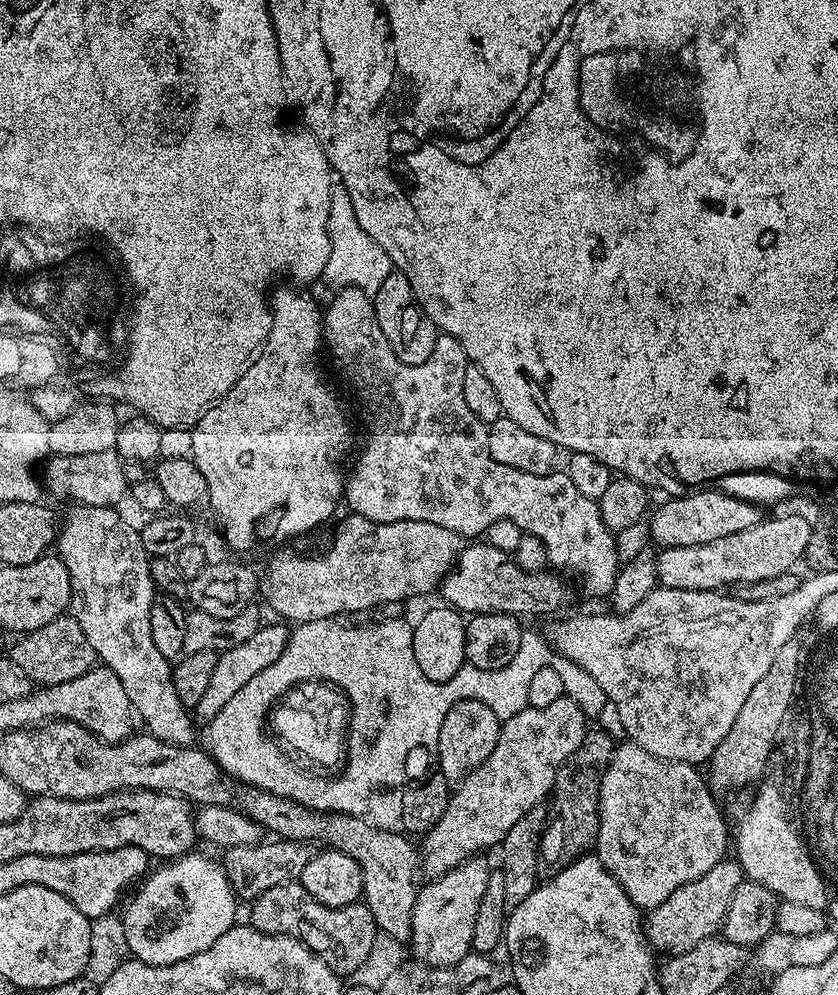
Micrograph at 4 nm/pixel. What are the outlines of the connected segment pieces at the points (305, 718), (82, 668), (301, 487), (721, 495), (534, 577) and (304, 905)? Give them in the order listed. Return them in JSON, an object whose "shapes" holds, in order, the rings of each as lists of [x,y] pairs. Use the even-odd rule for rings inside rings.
{"shapes":[[[[301,680],[286,695],[281,696],[273,707],[270,728],[281,745],[289,744],[306,759],[316,764],[339,765],[346,752],[349,717],[349,703],[339,688],[325,684],[322,680]]],[[[71,614],[54,618],[54,622],[46,622],[46,626],[38,630],[25,632],[17,640],[20,641],[13,646],[10,659],[36,686],[70,682],[89,672],[97,663],[95,650]]],[[[273,287],[270,292],[270,307],[272,309],[270,334],[260,345],[256,355],[252,357],[239,378],[236,379],[230,391],[217,400],[192,429],[194,450],[190,459],[202,470],[202,476],[208,483],[207,503],[209,505],[212,503],[213,510],[220,512],[220,520],[224,523],[225,530],[232,535],[233,542],[244,552],[250,551],[255,546],[256,540],[286,540],[290,536],[308,532],[311,528],[318,527],[323,520],[330,519],[335,514],[336,507],[342,504],[344,495],[346,472],[345,469],[340,469],[340,459],[352,448],[352,428],[348,425],[348,416],[344,413],[339,398],[332,393],[331,386],[324,381],[324,372],[320,369],[320,352],[322,356],[322,337],[324,335],[321,305],[316,305],[315,298],[303,287],[279,287]]],[[[692,490],[682,496],[672,496],[665,504],[651,509],[647,521],[652,536],[660,548],[674,546],[702,546],[714,542],[717,538],[726,538],[726,534],[742,534],[750,526],[758,526],[762,519],[762,508],[749,500],[739,500],[725,492],[715,490]]],[[[472,542],[460,551],[447,576],[439,585],[438,592],[444,595],[443,602],[461,614],[481,612],[506,612],[517,617],[540,616],[552,612],[564,604],[564,584],[552,570],[527,572],[518,566],[515,559],[506,558],[506,553],[487,542]]],[[[295,882],[271,887],[270,890],[266,890],[265,893],[253,899],[250,906],[252,906],[251,927],[271,936],[296,937],[314,955],[322,958],[322,962],[326,962],[326,966],[330,966],[330,970],[334,970],[337,976],[341,978],[354,975],[372,956],[372,947],[376,944],[378,929],[374,922],[374,914],[370,914],[370,910],[363,902],[342,906],[341,908],[322,906],[322,902],[318,902],[300,883]]]]}

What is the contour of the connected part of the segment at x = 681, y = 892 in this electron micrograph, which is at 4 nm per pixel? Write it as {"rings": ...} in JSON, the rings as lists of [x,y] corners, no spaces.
{"rings":[[[725,858],[718,866],[706,870],[706,874],[702,874],[702,878],[698,878],[686,886],[678,886],[678,890],[674,890],[674,894],[670,894],[670,898],[666,898],[666,902],[662,902],[662,906],[651,909],[643,917],[644,936],[648,939],[649,946],[657,953],[664,952],[665,957],[677,956],[686,950],[694,950],[694,946],[698,946],[698,942],[717,935],[723,929],[726,910],[730,910],[730,898],[734,898],[734,890],[738,890],[738,886],[745,879],[740,863],[734,858]]]}

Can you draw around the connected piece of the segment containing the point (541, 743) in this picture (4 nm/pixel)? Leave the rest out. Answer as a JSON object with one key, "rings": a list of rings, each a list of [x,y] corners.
{"rings":[[[565,694],[558,698],[558,702],[550,702],[550,706],[541,708],[526,707],[518,714],[514,714],[509,720],[500,725],[500,737],[498,746],[494,746],[494,754],[482,762],[459,783],[460,788],[451,793],[446,806],[446,814],[438,818],[438,822],[431,830],[423,833],[424,845],[419,845],[420,866],[423,875],[428,878],[445,876],[450,870],[454,870],[460,864],[484,854],[487,848],[503,845],[506,834],[510,834],[510,826],[526,814],[534,806],[544,804],[549,799],[552,787],[556,781],[558,770],[578,750],[578,742],[582,742],[586,731],[586,717],[584,711],[578,706],[578,702],[571,695]]]}

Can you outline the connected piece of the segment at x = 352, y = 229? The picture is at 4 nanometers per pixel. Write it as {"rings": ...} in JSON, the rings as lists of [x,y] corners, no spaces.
{"rings":[[[343,186],[333,187],[330,194],[330,216],[328,218],[328,237],[330,238],[330,259],[326,262],[323,283],[333,284],[333,289],[357,288],[363,292],[374,294],[382,282],[394,270],[392,252],[382,250],[370,234],[358,222],[358,214],[354,214],[354,202],[350,202],[348,189]]]}

